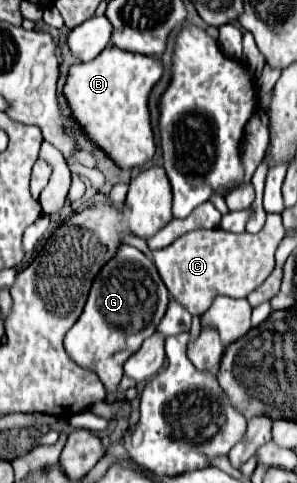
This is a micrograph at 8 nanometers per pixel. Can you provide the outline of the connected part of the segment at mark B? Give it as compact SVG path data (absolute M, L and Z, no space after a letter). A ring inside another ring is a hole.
M108 46L90 62L70 66L62 94L68 102L72 120L84 136L120 168L144 168L154 156L154 134L148 114L148 94L162 76L162 62L152 56L124 52Z

